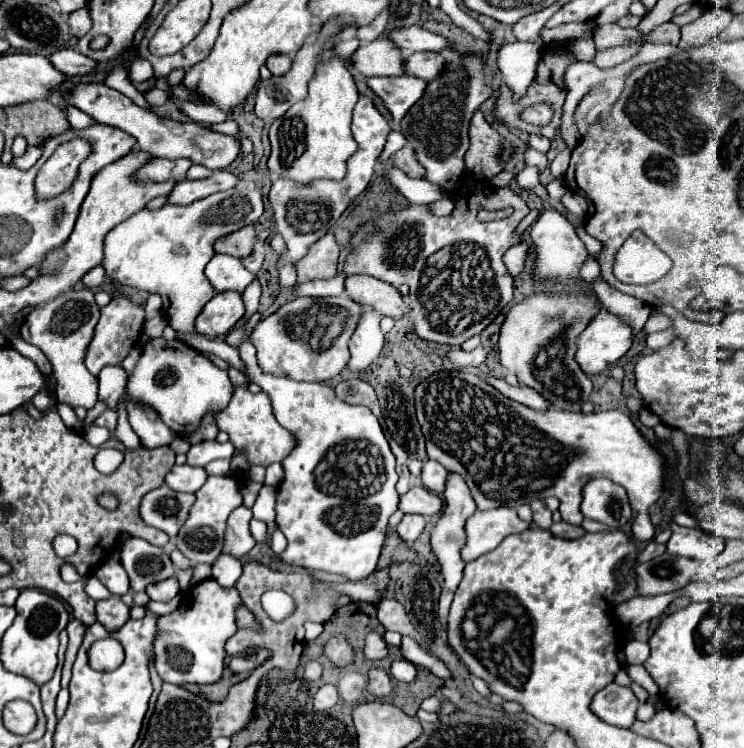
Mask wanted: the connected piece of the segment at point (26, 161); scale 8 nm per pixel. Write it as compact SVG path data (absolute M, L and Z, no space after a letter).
M27 146L27 152L21 156L21 158L15 158L13 164L19 168L19 170L29 170L41 156L41 148L35 148L35 146Z

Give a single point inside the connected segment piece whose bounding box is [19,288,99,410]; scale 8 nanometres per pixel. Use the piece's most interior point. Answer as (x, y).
(51, 328)

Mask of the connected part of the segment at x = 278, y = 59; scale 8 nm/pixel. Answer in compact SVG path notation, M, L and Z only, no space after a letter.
M271 56L267 60L267 68L273 76L281 76L291 68L291 58L289 56Z

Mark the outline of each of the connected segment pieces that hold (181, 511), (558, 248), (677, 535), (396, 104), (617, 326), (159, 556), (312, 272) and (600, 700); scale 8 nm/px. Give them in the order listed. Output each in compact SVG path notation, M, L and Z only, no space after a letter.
M169 488L151 490L147 496L143 496L139 508L139 514L145 524L167 532L171 538L177 536L195 502L195 494L189 494L189 498L173 498L173 496L175 494Z
M545 210L537 218L537 222L531 226L531 240L533 240L535 252L537 252L535 276L547 278L547 280L561 280L565 284L579 278L579 268L587 258L587 248L577 238L573 224L565 216L561 216L557 210Z
M675 522L671 526L671 538L667 542L667 552L677 556L691 556L693 560L711 560L725 550L725 540L719 536L711 536L697 528L683 528Z
M401 76L401 78L369 78L367 84L371 90L383 98L385 106L393 114L393 120L401 120L407 110L423 96L427 88L427 80L417 76Z
M599 312L577 340L575 360L587 376L599 374L627 354L633 344L633 328L617 314Z
M129 538L121 548L121 562L129 574L131 588L143 592L149 584L175 576L173 562L163 548L157 548L141 538Z
M331 232L319 238L315 244L309 246L309 252L295 264L297 268L297 284L315 280L315 278L329 278L337 274L337 260L339 260L339 246Z
M609 684L607 688L599 690L591 700L591 712L607 724L629 728L635 722L637 712L637 698L629 688L619 684Z

